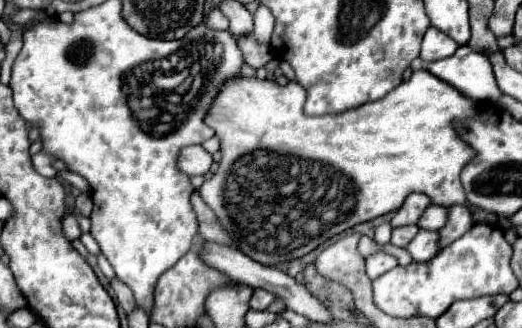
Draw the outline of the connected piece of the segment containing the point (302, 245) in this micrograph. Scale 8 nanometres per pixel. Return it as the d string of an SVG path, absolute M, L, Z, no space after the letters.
M420 69L414 71L412 77L404 83L400 83L396 89L392 89L384 99L374 101L374 103L364 103L360 107L348 109L344 113L330 113L330 115L316 115L310 117L304 113L304 101L306 101L306 91L300 83L290 81L286 85L278 85L276 81L260 81L256 77L236 77L230 79L226 83L226 87L222 87L222 91L218 93L206 123L216 131L216 135L220 137L220 151L222 151L222 159L220 159L220 167L214 173L212 179L204 181L204 185L200 187L200 195L206 201L206 205L216 213L216 217L220 219L222 227L232 235L234 241L238 241L240 251L246 253L250 259L262 263L262 265L278 265L282 261L292 261L292 259L300 259L306 253L310 253L312 249L316 249L318 245L322 245L326 239L358 225L364 221L370 221L374 217L386 215L390 211L396 211L402 201L406 199L406 195L410 193L424 193L430 197L430 201L434 205L442 205L442 207L450 207L450 205L468 205L464 189L460 181L460 171L462 167L474 159L476 151L466 145L462 141L462 137L456 131L456 123L468 121L470 117L476 115L476 103L472 99L468 99L464 93L460 93L458 89L454 89L452 85L448 85L446 81L434 77L430 71Z

